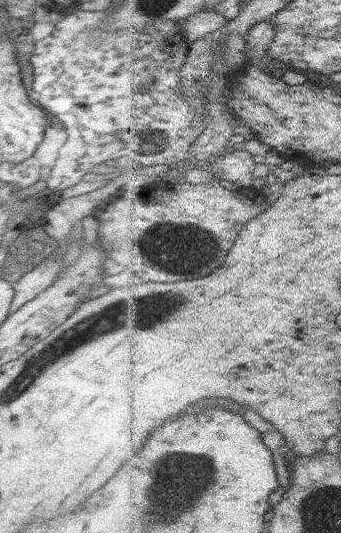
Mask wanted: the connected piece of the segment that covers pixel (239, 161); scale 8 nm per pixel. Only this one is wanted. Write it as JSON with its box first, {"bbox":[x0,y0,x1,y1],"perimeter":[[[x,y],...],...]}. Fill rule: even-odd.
{"bbox":[208,149,258,189],"perimeter":[[[238,149],[218,159],[208,170],[222,179],[233,181],[243,188],[249,189],[255,181],[253,171],[258,161],[251,151]]]}

